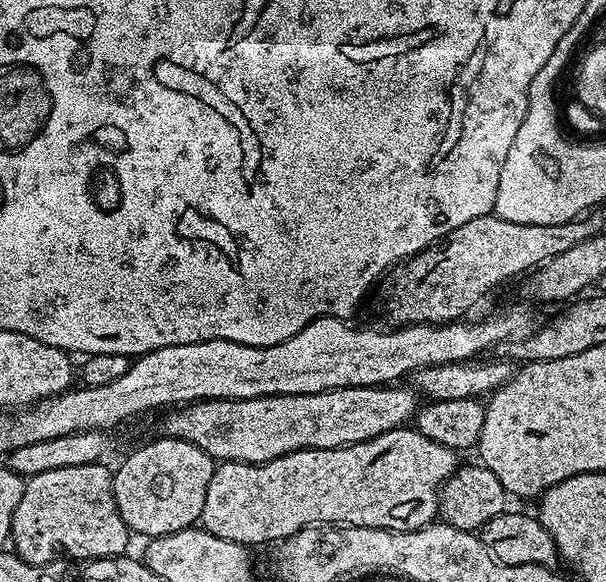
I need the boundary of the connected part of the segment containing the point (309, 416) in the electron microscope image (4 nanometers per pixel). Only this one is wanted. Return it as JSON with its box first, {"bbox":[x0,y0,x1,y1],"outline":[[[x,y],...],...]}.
{"bbox":[161,383,420,465],"outline":[[[403,383],[341,387],[313,395],[196,401],[172,408],[166,414],[168,417],[163,421],[161,433],[201,447],[201,451],[219,463],[240,461],[246,465],[260,465],[302,449],[340,449],[365,443],[377,435],[404,428],[420,405],[414,388],[407,386],[406,389]]]}

